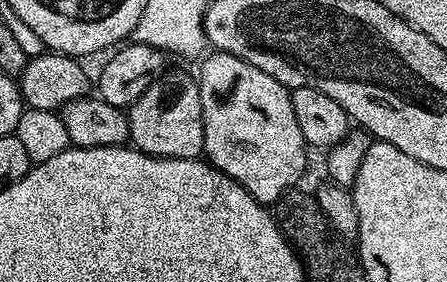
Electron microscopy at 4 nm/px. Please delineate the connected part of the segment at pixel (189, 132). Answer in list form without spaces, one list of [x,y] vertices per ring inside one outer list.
[[[165,71],[153,77],[150,87],[129,105],[128,136],[143,153],[166,159],[197,159],[204,152],[204,116],[200,87],[195,76]]]

